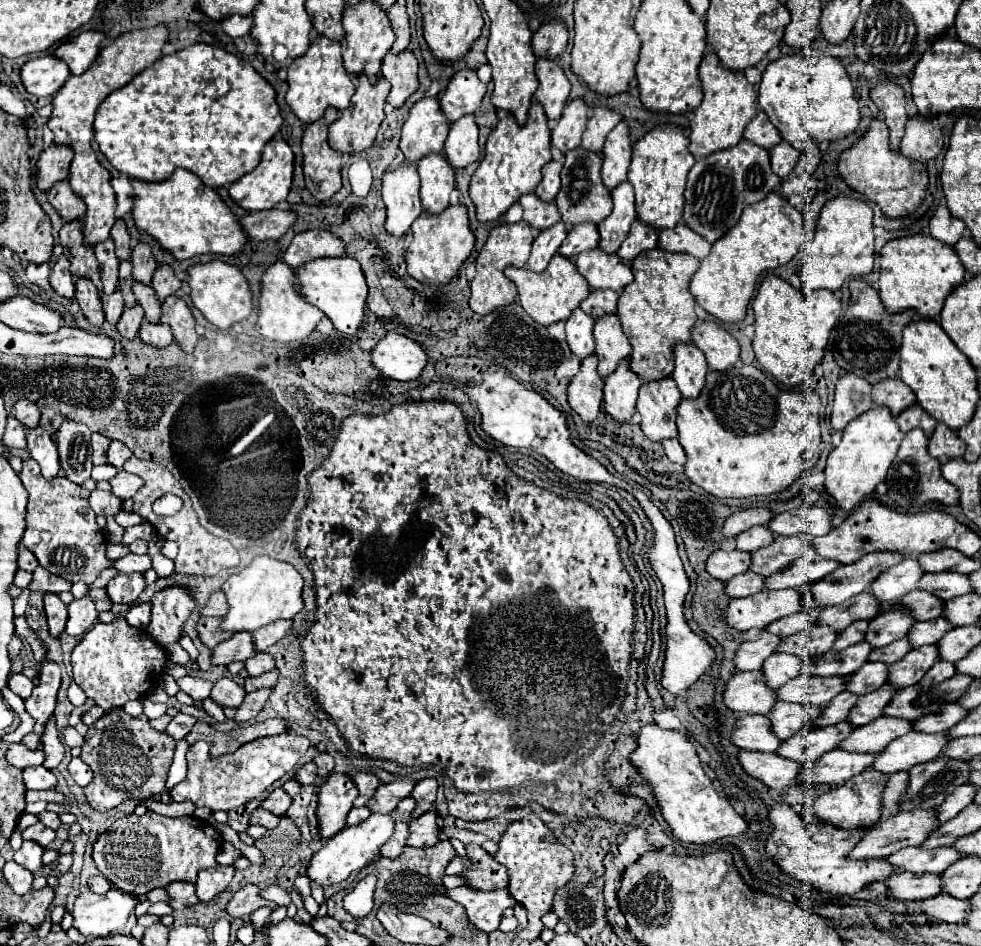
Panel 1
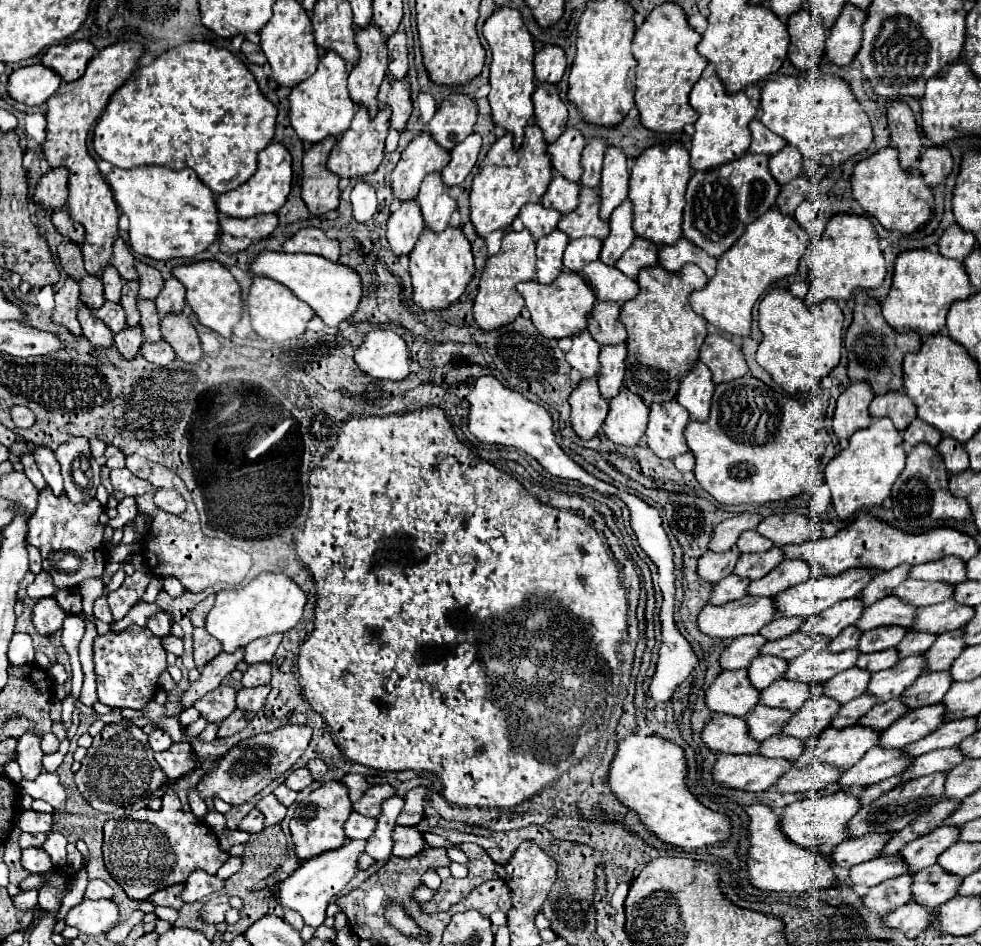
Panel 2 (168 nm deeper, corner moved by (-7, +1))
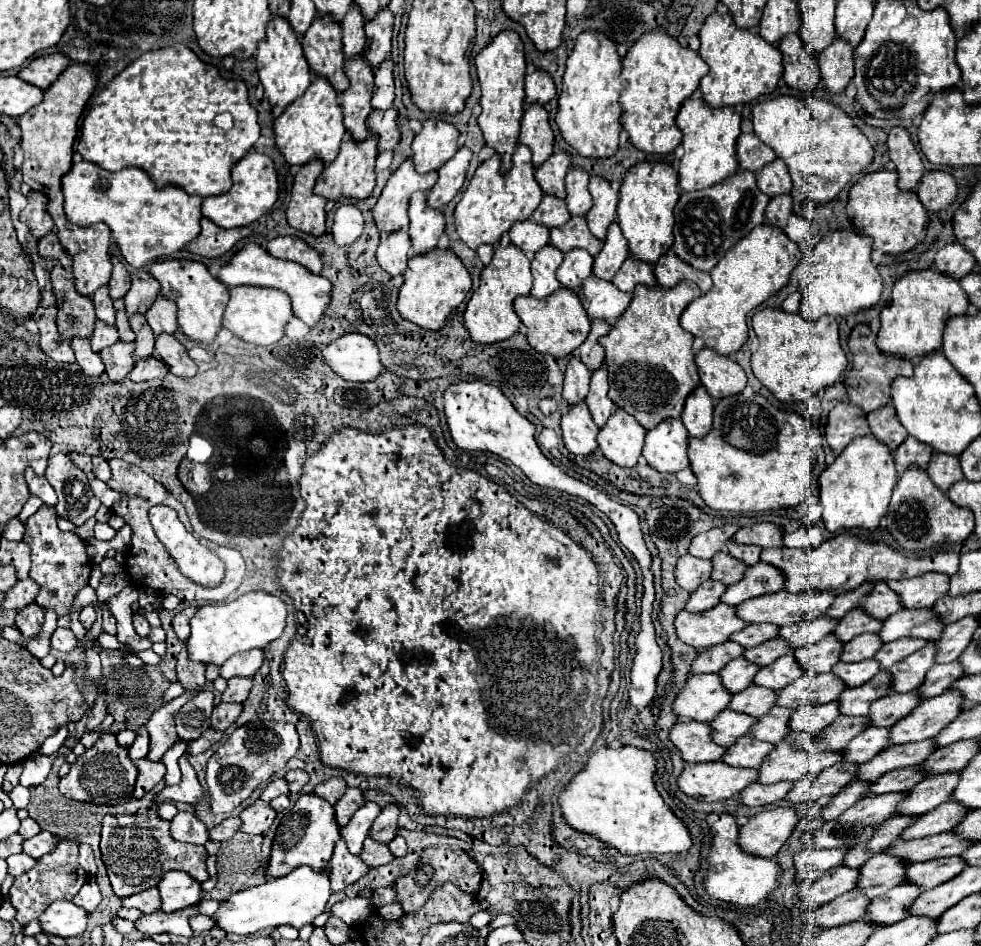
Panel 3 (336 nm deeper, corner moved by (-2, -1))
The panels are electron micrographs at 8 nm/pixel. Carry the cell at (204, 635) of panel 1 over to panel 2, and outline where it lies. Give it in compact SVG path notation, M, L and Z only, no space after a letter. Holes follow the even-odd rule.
M194 628L194 660L196 660L196 666L204 666L206 662L210 662L220 652L222 652L220 644L212 638L212 634L208 634L208 630Z

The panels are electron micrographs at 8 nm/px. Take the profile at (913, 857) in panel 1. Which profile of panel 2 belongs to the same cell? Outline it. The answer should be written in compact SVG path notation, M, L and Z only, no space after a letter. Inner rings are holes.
M892 854L892 856L878 856L874 860L856 864L850 870L850 880L854 884L876 886L876 884L880 884L884 880L890 880L890 878L896 878L900 874L910 874L912 876L912 870L908 870L908 866L904 866L904 862L900 862L898 854Z

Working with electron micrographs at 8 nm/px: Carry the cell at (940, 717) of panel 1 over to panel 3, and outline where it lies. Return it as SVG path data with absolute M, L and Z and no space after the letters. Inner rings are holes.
M865 728L847 748L841 748L843 762L849 764L863 764L879 754L889 744L889 728Z

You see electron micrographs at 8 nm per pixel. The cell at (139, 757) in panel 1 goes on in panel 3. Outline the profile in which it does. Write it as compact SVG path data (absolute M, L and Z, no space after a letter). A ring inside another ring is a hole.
M107 732L93 744L93 748L85 750L85 754L77 758L77 762L71 766L69 774L61 778L59 790L63 796L79 800L79 802L115 806L115 804L125 804L131 798L135 778L137 778L137 768L131 762L127 748L121 748L117 744L115 736Z

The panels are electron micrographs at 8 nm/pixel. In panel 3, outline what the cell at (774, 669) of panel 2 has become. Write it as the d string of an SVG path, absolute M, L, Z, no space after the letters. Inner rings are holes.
M735 658L731 660L731 664L727 664L727 668L723 668L723 672L717 674L723 680L723 688L727 688L727 692L731 694L737 694L753 684L753 676L757 674L757 670L757 664L751 664L745 658Z

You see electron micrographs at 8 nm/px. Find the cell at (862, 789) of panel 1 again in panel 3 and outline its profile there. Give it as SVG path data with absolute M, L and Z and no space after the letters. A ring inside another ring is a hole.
M791 808L763 810L739 826L739 848L753 856L773 858L797 824L799 816Z

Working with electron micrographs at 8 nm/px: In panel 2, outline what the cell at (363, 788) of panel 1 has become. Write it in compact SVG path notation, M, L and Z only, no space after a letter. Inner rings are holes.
M348 774L342 778L342 782L350 788L350 800L358 802L364 794L364 790L368 790L368 782L362 774Z

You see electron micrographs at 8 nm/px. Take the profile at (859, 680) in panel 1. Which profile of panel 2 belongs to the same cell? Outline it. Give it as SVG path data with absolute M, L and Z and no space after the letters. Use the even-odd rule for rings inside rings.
M850 668L850 670L836 674L828 682L824 682L824 688L820 692L824 692L826 696L844 704L844 702L850 702L852 698L858 698L860 694L864 694L868 690L868 682L870 682L868 670Z

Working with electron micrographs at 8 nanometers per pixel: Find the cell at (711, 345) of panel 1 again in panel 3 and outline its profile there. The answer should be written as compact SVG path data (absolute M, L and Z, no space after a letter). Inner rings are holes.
M703 348L695 356L695 364L699 370L701 384L715 400L741 394L743 388L747 386L747 376L743 368L731 358L711 352L709 348Z

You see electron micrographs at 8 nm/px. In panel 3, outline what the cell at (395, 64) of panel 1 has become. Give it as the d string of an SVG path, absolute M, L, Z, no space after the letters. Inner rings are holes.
M373 110L367 118L367 130L377 136L379 152L393 152L399 144L399 126L397 126L397 110Z

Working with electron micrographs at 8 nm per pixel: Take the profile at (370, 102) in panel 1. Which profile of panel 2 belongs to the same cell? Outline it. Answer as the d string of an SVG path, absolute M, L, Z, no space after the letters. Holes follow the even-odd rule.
M364 106L358 108L350 128L338 138L336 146L332 148L330 152L330 158L328 158L328 168L332 172L336 172L338 176L348 176L348 178L360 178L364 174L370 174L376 170L376 166L382 162L384 158L384 140L388 136L388 122L390 122L390 112L386 106L382 106L378 110L378 114L372 118Z

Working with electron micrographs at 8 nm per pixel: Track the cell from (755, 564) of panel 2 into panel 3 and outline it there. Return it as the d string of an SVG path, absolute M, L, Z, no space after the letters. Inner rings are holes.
M717 552L713 558L713 572L711 572L711 580L719 580L723 584L735 584L737 580L743 578L743 572L747 570L745 564L741 564L739 560L735 560L733 556L729 556L727 552Z

